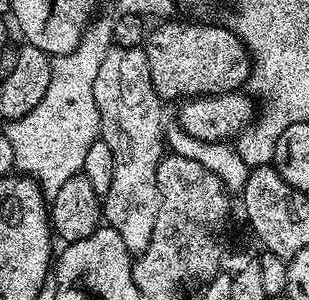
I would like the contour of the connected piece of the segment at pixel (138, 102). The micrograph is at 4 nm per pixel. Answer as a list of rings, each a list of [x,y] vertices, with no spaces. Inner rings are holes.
[[[111,47],[99,67],[99,75],[95,78],[95,107],[99,111],[101,132],[99,140],[107,145],[113,160],[111,187],[103,195],[103,221],[115,231],[119,231],[119,239],[123,239],[130,254],[142,253],[151,237],[151,227],[157,214],[157,168],[161,158],[167,153],[167,133],[161,130],[161,96],[151,83],[151,67],[147,63],[144,48],[119,49]]]

